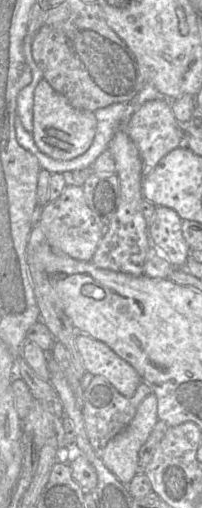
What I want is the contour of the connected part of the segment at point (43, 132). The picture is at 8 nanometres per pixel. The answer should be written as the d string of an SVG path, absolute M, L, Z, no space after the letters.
M43 79L39 82L34 92L31 134L42 153L58 161L72 160L89 149L95 137L96 128L95 112L73 107L68 99L56 92L47 81Z

